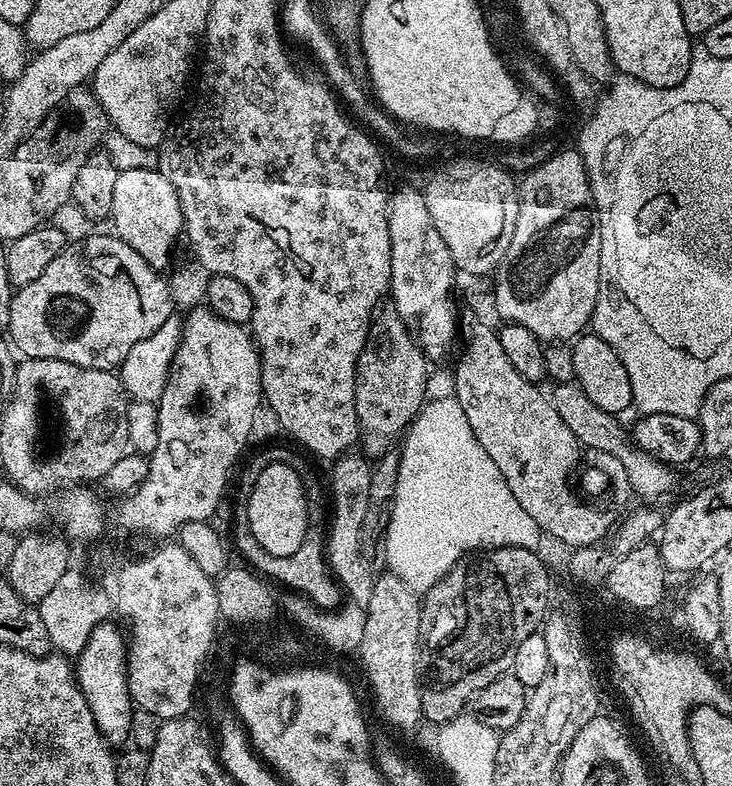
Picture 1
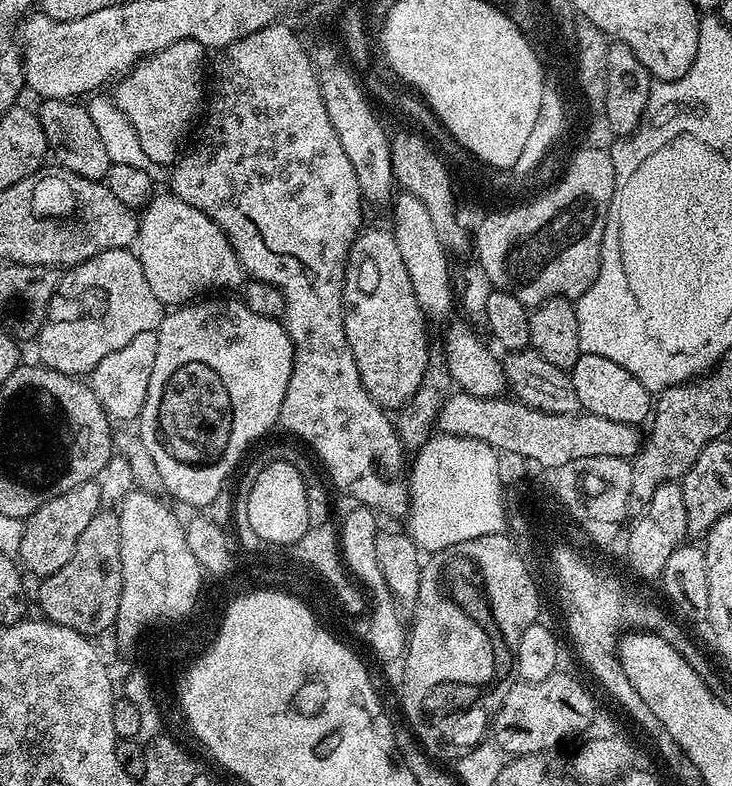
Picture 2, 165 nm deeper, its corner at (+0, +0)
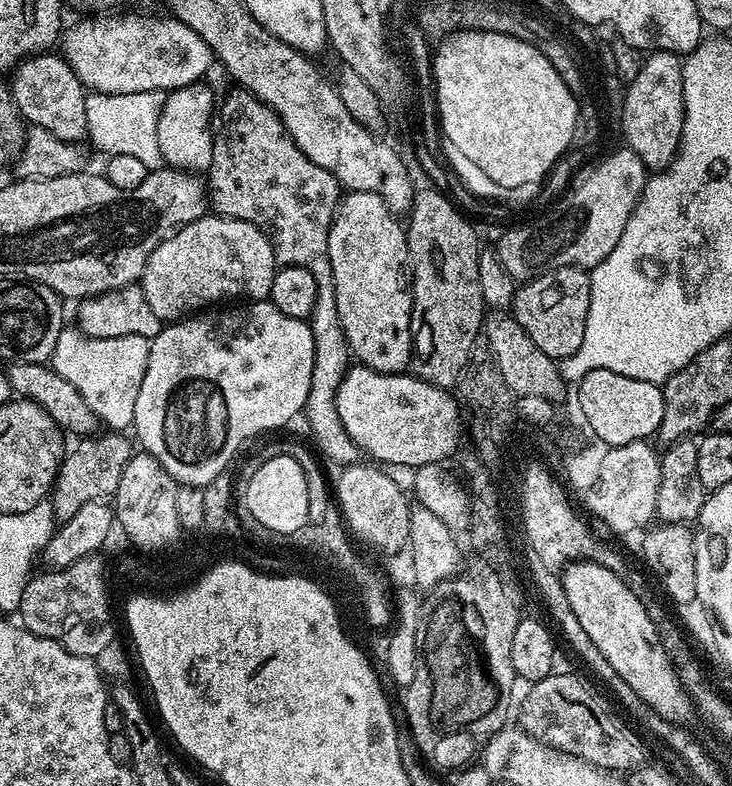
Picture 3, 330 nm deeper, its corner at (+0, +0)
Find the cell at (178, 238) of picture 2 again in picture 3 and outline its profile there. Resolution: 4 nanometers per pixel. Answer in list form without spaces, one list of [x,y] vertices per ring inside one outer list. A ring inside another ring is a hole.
[[[205,214],[188,224],[179,225],[171,236],[156,246],[146,262],[144,275],[140,277],[138,284],[144,290],[146,302],[150,302],[150,310],[158,314],[160,321],[175,322],[197,310],[207,309],[212,306],[207,304],[224,300],[227,296],[244,296],[240,298],[247,298],[249,301],[269,299],[270,286],[274,284],[277,267],[274,250],[262,230],[245,220]]]

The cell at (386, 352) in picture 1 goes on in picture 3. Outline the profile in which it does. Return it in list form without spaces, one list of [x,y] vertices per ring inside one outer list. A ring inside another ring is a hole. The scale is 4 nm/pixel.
[[[352,190],[336,207],[336,216],[328,235],[328,257],[334,278],[334,294],[338,306],[338,318],[348,340],[353,357],[365,368],[376,372],[403,373],[414,360],[414,317],[412,315],[412,290],[410,287],[410,261],[408,237],[397,213],[392,212],[373,192]]]

